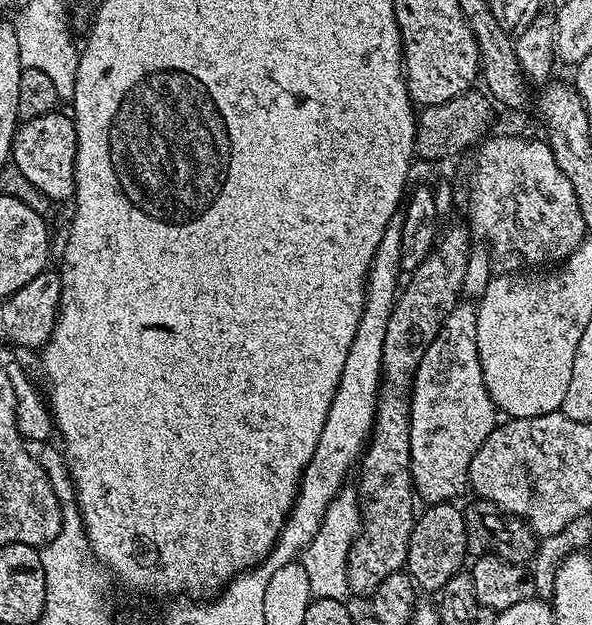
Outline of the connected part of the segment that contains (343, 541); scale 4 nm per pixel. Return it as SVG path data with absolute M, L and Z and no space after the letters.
M345 487L330 503L322 519L322 527L318 527L318 535L314 535L314 539L302 551L302 564L306 569L313 598L344 601L349 596L348 553L360 533L361 524L360 498L357 490Z

